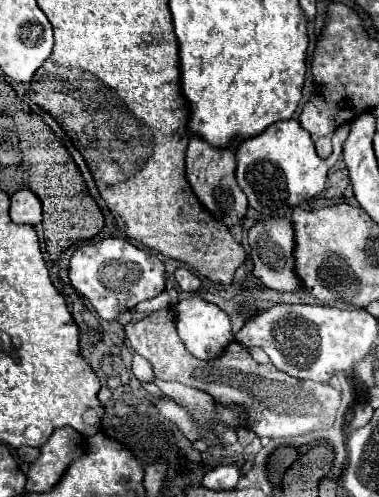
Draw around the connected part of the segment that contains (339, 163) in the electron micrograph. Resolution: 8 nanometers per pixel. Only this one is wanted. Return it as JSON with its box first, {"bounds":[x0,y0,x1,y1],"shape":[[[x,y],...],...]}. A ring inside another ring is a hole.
{"bounds":[236,118,349,218],"shape":[[[292,118],[276,122],[268,126],[262,134],[242,140],[236,152],[236,160],[238,160],[236,180],[240,188],[244,190],[244,194],[248,196],[250,206],[258,210],[262,216],[276,218],[276,216],[284,216],[296,204],[318,196],[324,190],[326,176],[331,169],[333,167],[346,168],[342,146],[349,132],[349,124],[343,124],[336,129],[333,134],[335,135],[335,154],[325,160],[316,154],[310,134]],[[278,192],[280,192],[280,200],[278,200]]]}

